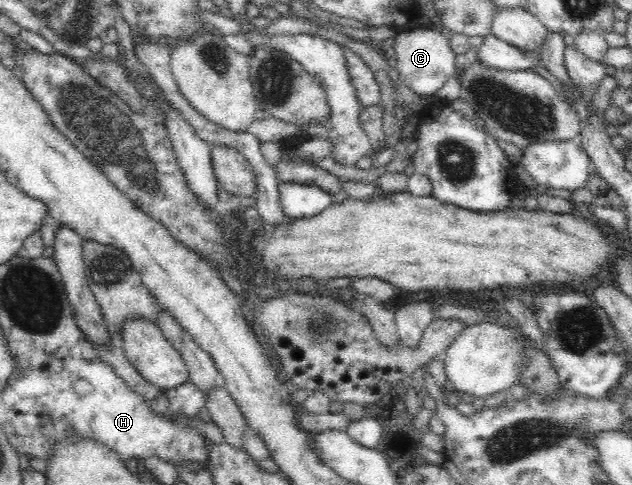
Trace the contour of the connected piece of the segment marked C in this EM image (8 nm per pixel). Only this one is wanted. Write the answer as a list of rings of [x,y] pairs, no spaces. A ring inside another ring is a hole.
[[[415,28],[397,32],[393,48],[397,69],[400,72],[400,82],[420,97],[434,95],[456,72],[455,58],[457,56],[450,48],[449,39],[432,29]]]

